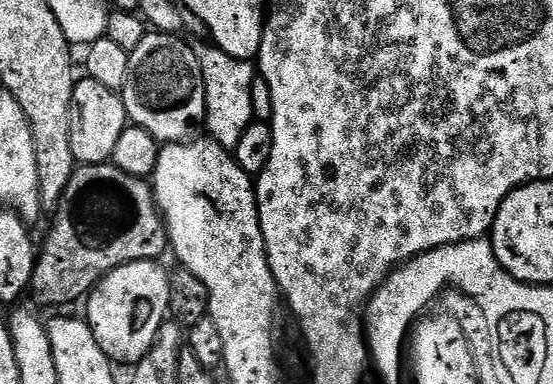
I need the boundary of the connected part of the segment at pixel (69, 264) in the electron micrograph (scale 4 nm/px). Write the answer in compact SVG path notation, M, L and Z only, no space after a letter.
M104 164L102 166L80 165L74 176L69 180L69 188L65 188L62 200L59 201L57 209L54 211L55 223L51 226L51 231L47 234L47 243L42 243L41 253L35 259L35 271L31 277L29 287L30 293L35 293L35 298L43 306L63 306L66 302L75 302L86 299L87 295L94 290L95 285L106 276L110 270L121 268L130 262L150 262L162 259L163 253L168 253L169 243L167 240L167 228L163 225L163 216L159 213L159 205L155 203L155 191L152 183L146 178L129 176L129 172L121 172L114 164Z

